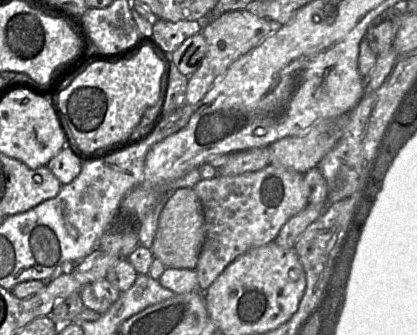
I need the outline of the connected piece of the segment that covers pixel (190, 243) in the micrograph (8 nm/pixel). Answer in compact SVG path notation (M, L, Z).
M184 187L167 194L150 248L154 258L159 259L167 268L194 269L197 265L204 239L203 209L194 189Z

